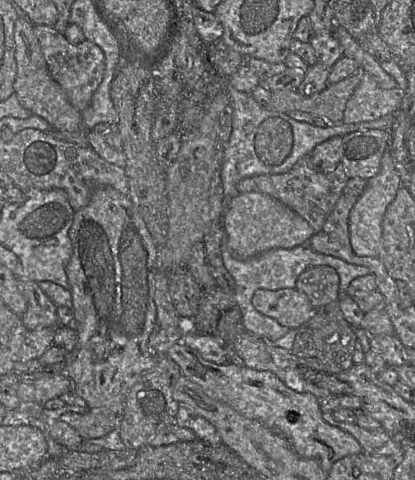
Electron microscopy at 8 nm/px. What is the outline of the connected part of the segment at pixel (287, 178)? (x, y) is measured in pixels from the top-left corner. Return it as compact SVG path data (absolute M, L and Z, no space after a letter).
M307 156L285 173L244 178L237 184L237 190L239 193L259 192L277 199L304 218L315 233L318 233L333 212L349 179L342 162L336 165L332 171L322 173L311 167L310 157Z

